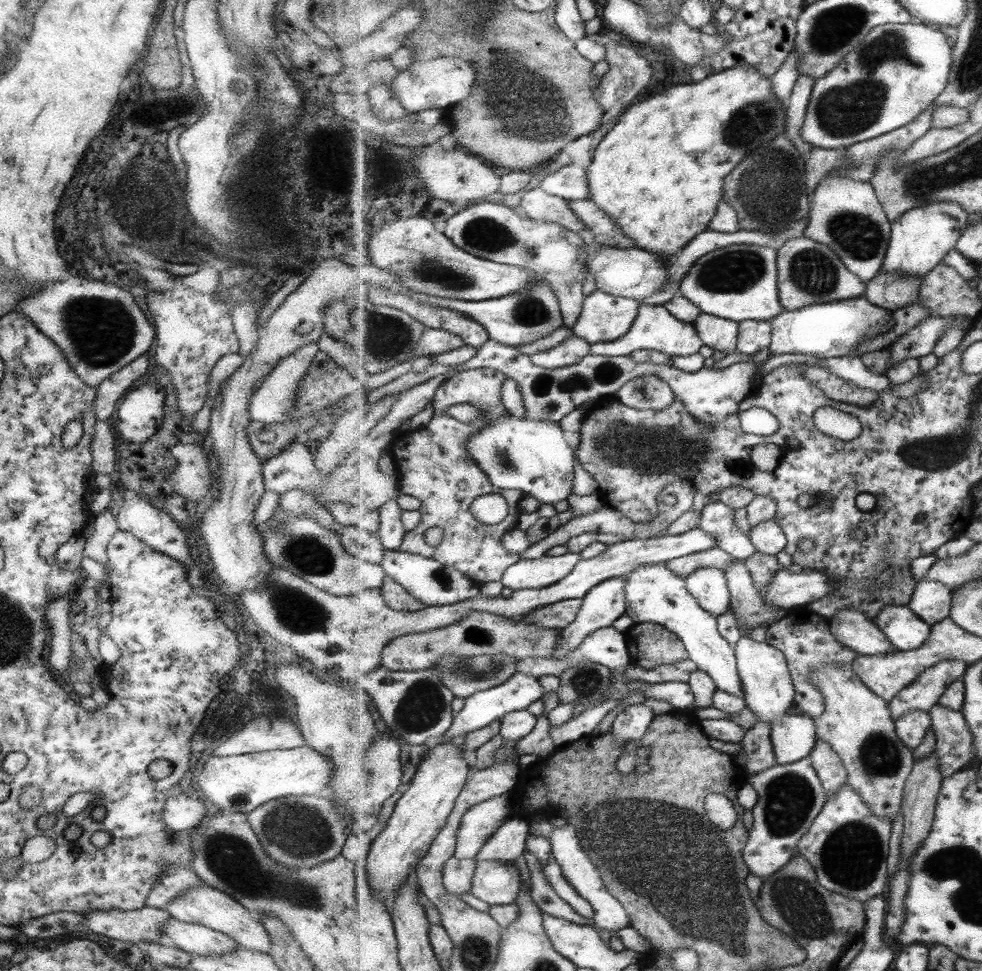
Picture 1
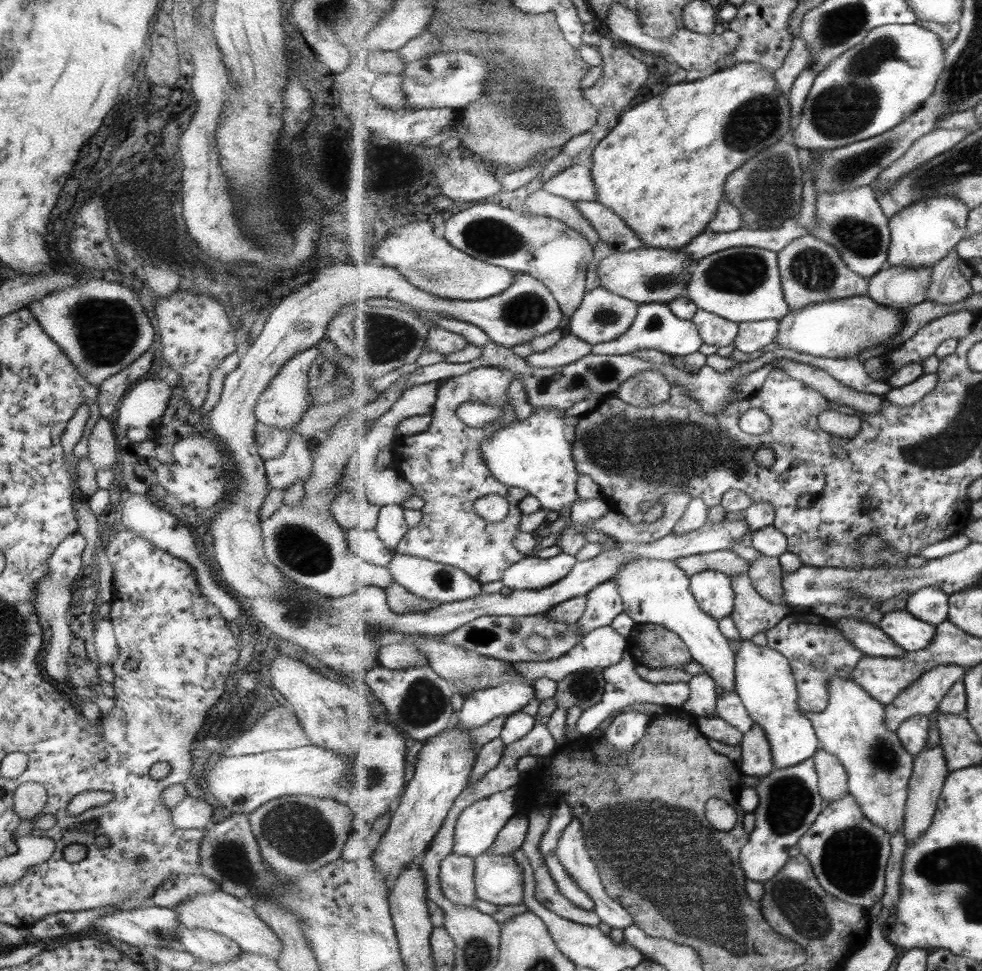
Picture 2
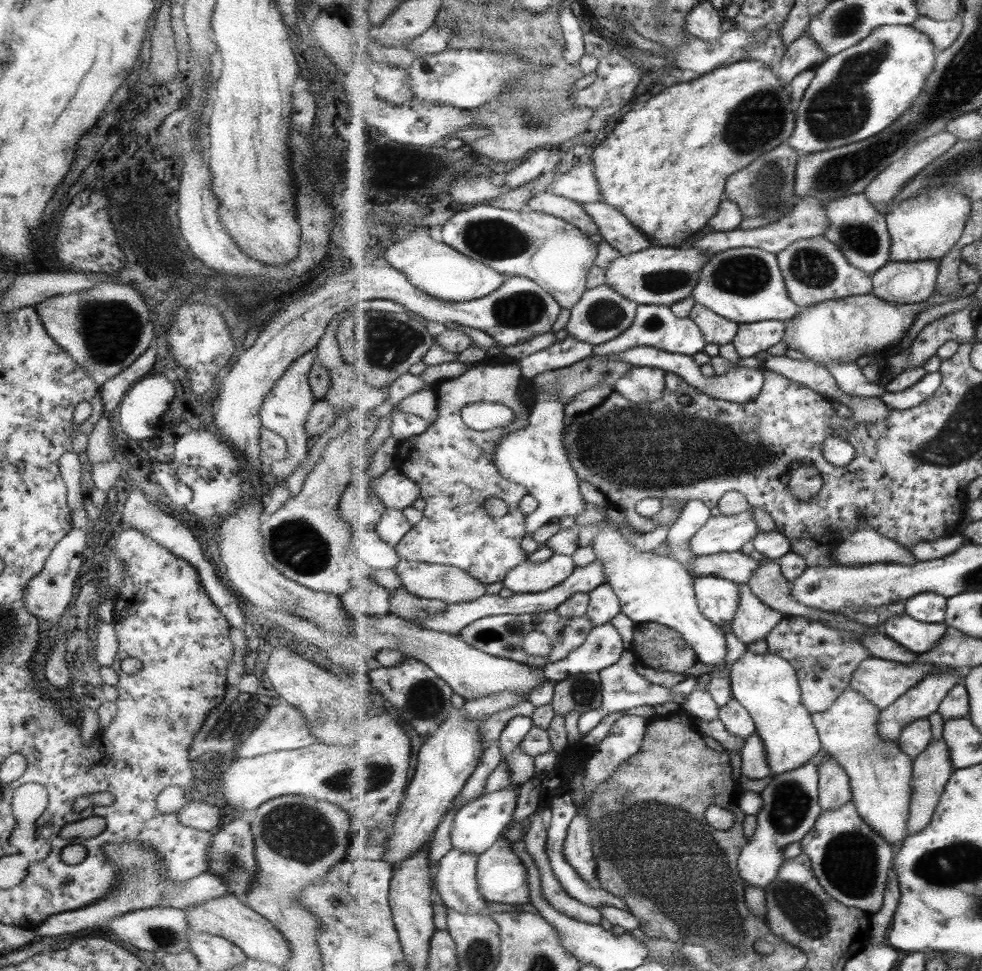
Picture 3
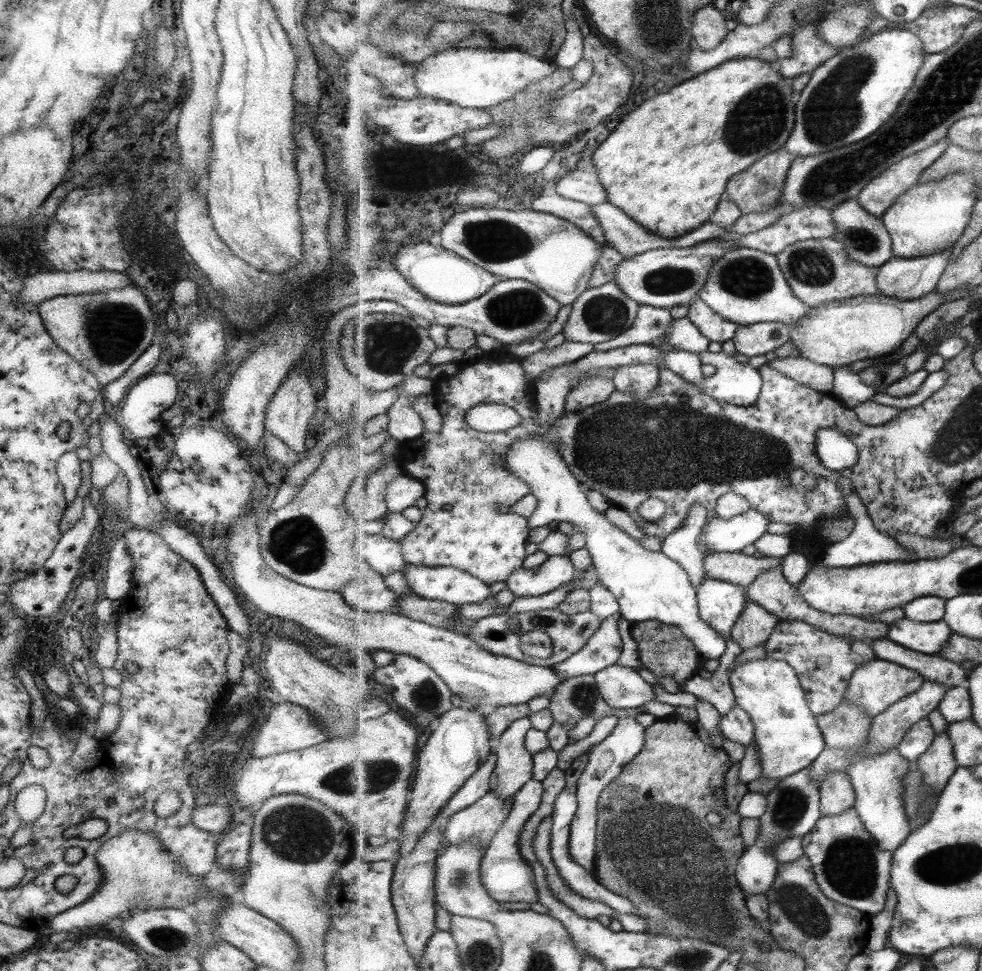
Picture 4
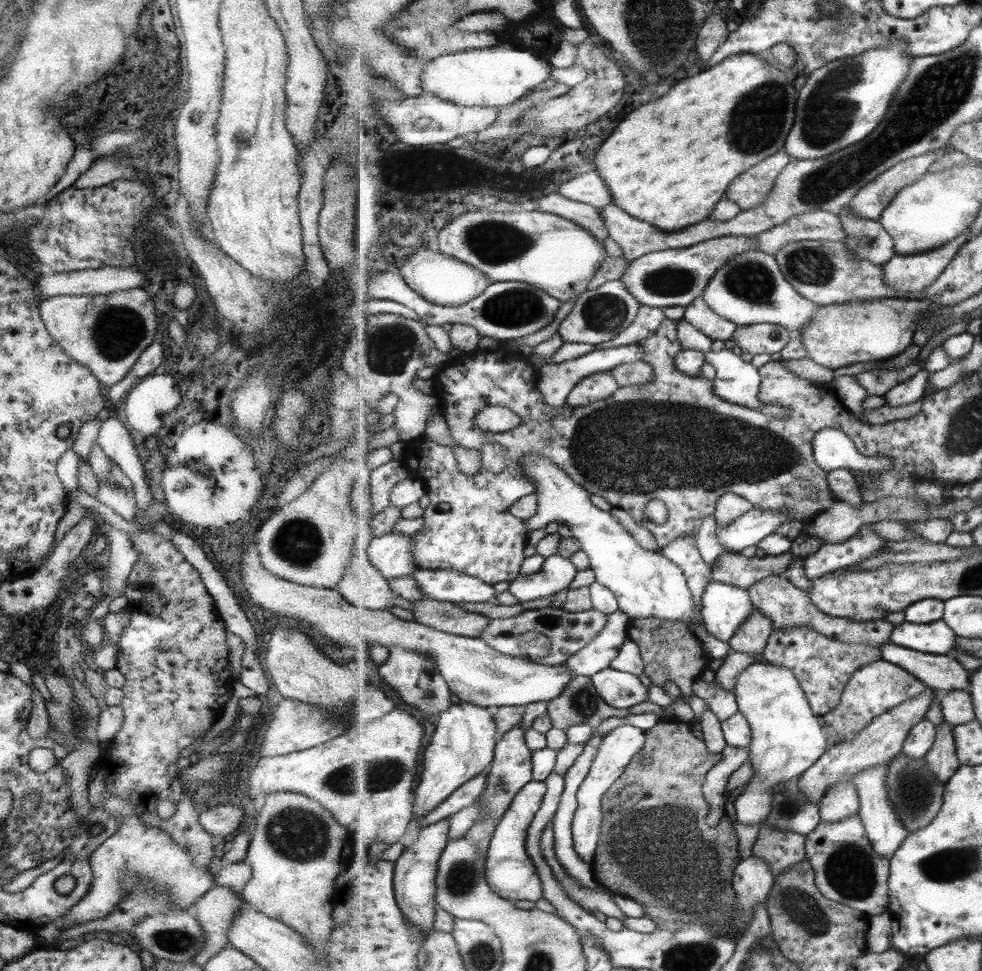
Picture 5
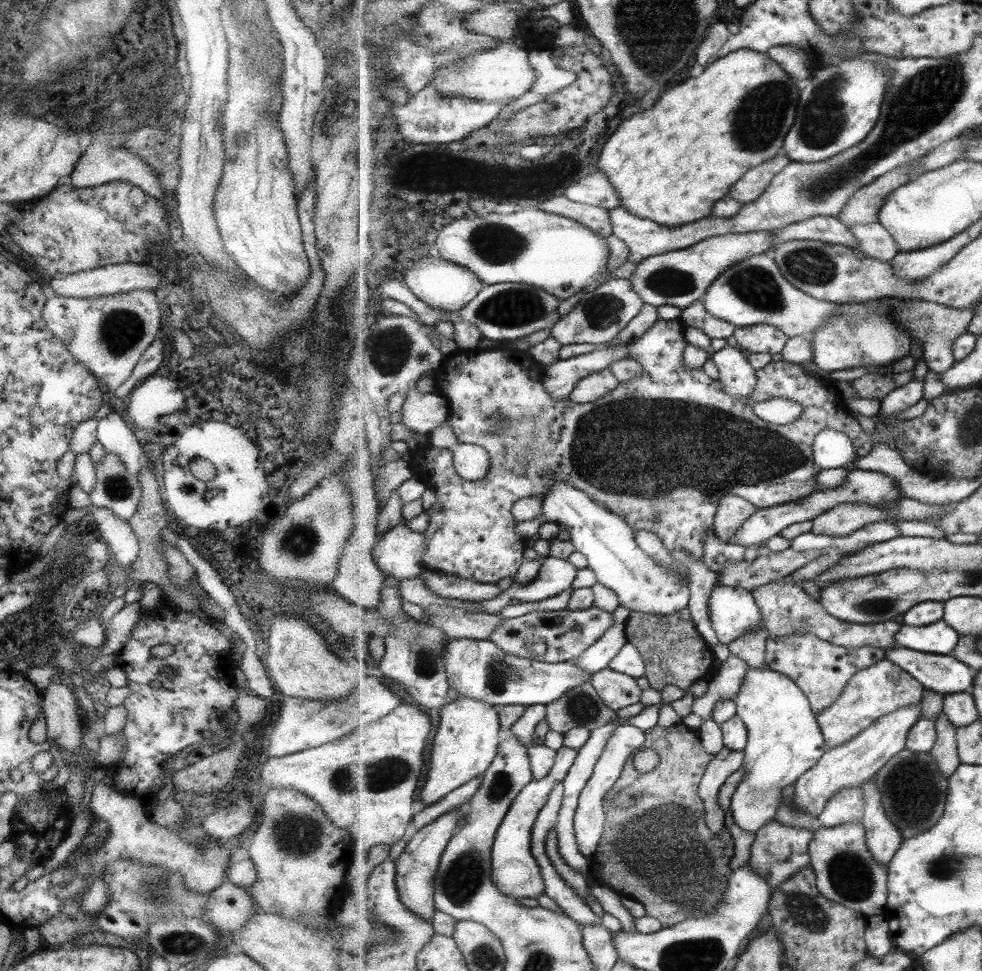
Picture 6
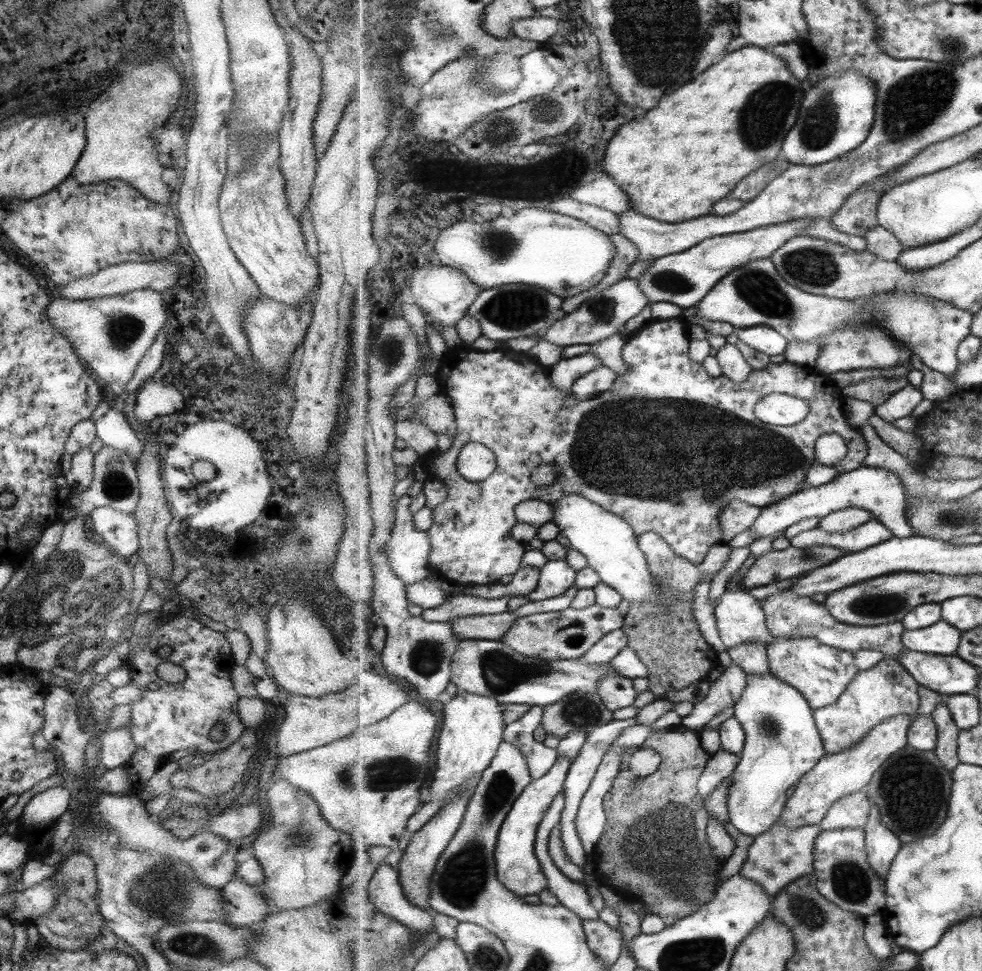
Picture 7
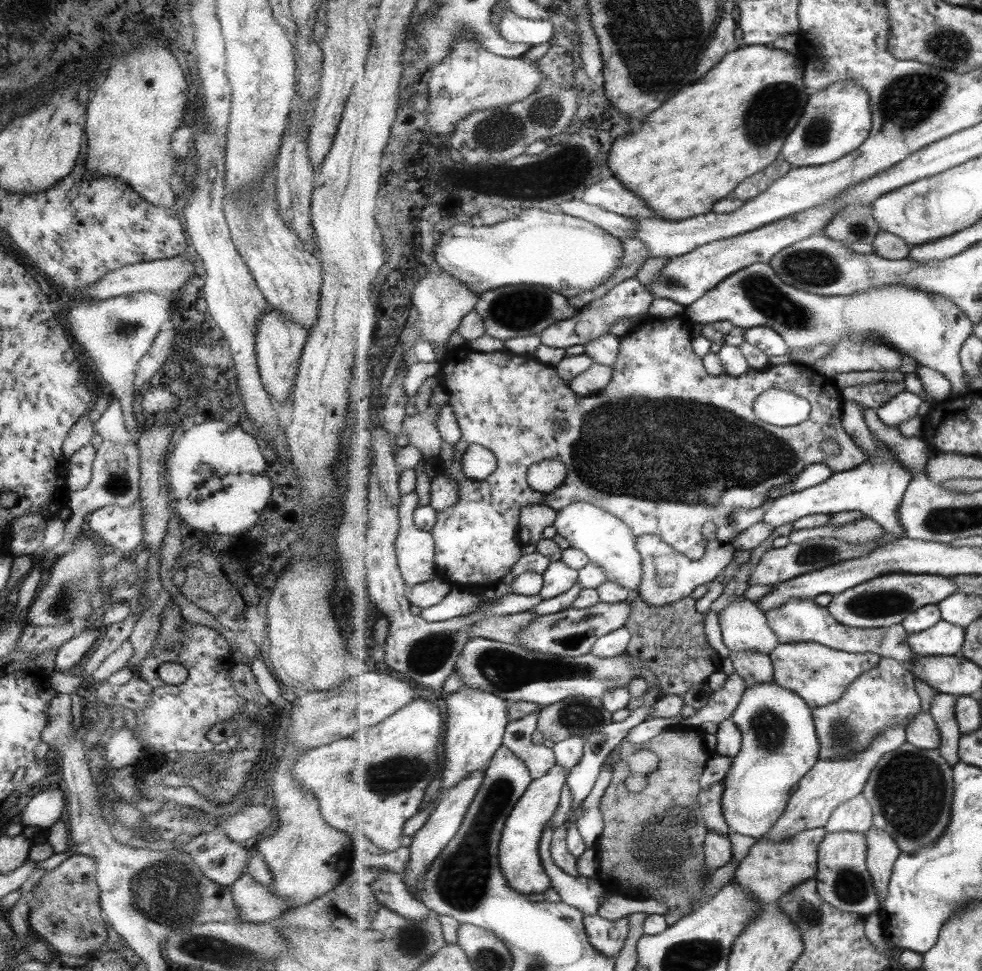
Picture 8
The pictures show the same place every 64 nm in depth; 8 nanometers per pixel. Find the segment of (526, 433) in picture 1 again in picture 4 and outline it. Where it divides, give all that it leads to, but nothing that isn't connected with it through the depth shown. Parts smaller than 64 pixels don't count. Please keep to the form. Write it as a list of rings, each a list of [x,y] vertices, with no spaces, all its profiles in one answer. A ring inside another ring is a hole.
[[[635,344],[607,352],[594,351],[573,364],[557,366],[543,372],[534,382],[538,423],[542,426],[542,432],[527,436],[514,444],[508,452],[505,464],[509,472],[531,485],[532,493],[537,497],[537,508],[533,516],[526,518],[527,529],[535,530],[543,526],[553,527],[558,522],[570,522],[574,532],[582,532],[586,536],[585,547],[591,553],[598,580],[618,597],[620,615],[632,623],[653,620],[677,625],[695,643],[704,660],[717,660],[725,654],[727,640],[700,616],[698,590],[690,579],[690,573],[663,551],[646,549],[640,541],[615,526],[605,513],[593,508],[587,488],[571,473],[567,462],[558,453],[559,448],[554,448],[554,444],[544,436],[546,430],[565,414],[567,396],[572,392],[573,382],[578,382],[581,376],[593,369],[597,371],[637,364],[654,364],[659,368],[679,372],[684,380],[699,386],[707,396],[743,407],[758,404],[764,386],[761,369],[751,368],[746,362],[741,364],[739,360],[723,352],[695,353],[683,350],[665,355],[649,344]],[[705,364],[713,366],[717,372],[705,374]]]

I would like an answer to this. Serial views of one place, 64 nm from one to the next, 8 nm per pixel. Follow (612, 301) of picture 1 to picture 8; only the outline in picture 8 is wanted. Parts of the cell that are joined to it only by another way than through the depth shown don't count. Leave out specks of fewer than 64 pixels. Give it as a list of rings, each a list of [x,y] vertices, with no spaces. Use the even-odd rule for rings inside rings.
[[[633,277],[623,281],[605,296],[589,302],[578,311],[573,318],[551,325],[540,337],[542,344],[551,348],[571,348],[571,346],[587,345],[605,334],[611,332],[611,325],[615,324],[621,317],[629,317],[635,320],[636,317],[645,316],[648,318],[650,308],[656,296],[639,279]]]

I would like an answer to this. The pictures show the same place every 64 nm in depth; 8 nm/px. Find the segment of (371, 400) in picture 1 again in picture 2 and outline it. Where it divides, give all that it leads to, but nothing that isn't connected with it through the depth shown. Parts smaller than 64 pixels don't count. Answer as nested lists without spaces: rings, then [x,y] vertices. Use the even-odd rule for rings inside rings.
[[[489,340],[489,344],[483,348],[483,357],[481,357],[481,359],[473,360],[473,362],[465,364],[451,364],[451,362],[444,361],[437,365],[419,367],[415,372],[407,376],[409,382],[407,382],[404,388],[407,390],[412,386],[417,386],[417,384],[429,384],[429,382],[437,381],[444,382],[455,376],[465,375],[477,368],[503,368],[503,370],[515,372],[515,378],[519,381],[523,381],[523,384],[525,384],[525,392],[527,392],[527,396],[529,396],[529,404],[535,408],[535,412],[545,410],[545,408],[557,408],[561,414],[566,415],[567,411],[570,411],[571,408],[579,404],[585,396],[591,396],[592,394],[602,394],[603,396],[606,396],[617,393],[619,388],[621,388],[627,380],[641,374],[641,372],[647,372],[647,370],[655,368],[655,370],[659,370],[659,372],[663,373],[663,376],[670,381],[672,386],[681,386],[681,388],[687,392],[687,395],[691,396],[691,400],[697,400],[705,414],[717,414],[717,412],[723,412],[731,402],[739,400],[737,399],[737,394],[739,394],[737,393],[737,386],[739,386],[739,381],[745,374],[755,372],[755,370],[763,368],[763,366],[777,360],[777,358],[792,359],[796,362],[815,366],[820,370],[829,372],[829,374],[831,374],[833,378],[836,378],[839,383],[857,392],[885,396],[892,390],[892,387],[888,382],[875,380],[869,375],[866,367],[857,357],[851,359],[819,358],[809,354],[801,354],[801,352],[787,350],[787,348],[784,347],[775,350],[775,352],[765,351],[761,357],[751,362],[743,362],[743,364],[739,364],[729,369],[724,374],[718,374],[717,370],[713,370],[711,366],[705,365],[700,368],[699,375],[693,377],[693,375],[688,374],[688,372],[681,371],[681,368],[673,367],[671,365],[653,365],[653,363],[643,361],[643,359],[639,359],[638,357],[633,356],[633,354],[589,354],[589,356],[581,358],[578,362],[568,366],[533,369],[533,367],[527,363],[527,358],[516,356],[511,349],[493,343],[491,340]]]

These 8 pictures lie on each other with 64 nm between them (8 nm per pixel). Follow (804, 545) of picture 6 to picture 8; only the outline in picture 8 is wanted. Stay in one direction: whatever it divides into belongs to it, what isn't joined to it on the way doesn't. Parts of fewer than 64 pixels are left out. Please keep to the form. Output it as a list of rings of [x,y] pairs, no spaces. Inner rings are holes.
[[[865,516],[862,519],[855,520],[855,522],[837,526],[825,525],[803,530],[791,530],[788,537],[793,544],[799,544],[804,540],[817,537],[861,544],[876,541],[884,532],[884,528],[878,522]]]

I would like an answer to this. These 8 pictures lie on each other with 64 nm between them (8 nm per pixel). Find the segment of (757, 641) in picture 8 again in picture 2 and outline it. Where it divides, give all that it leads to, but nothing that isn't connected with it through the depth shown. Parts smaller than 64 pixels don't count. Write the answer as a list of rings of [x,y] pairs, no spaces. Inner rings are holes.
[[[706,570],[691,577],[691,590],[703,612],[715,620],[732,617],[736,592],[733,579],[727,573]]]

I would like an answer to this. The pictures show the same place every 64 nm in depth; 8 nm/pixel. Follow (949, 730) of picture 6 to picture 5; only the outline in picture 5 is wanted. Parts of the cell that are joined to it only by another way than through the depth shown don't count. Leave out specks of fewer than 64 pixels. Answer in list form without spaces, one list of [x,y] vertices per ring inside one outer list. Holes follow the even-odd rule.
[[[943,721],[937,729],[935,744],[926,754],[925,760],[936,777],[942,783],[947,784],[948,780],[959,770],[962,762],[957,752],[954,726]]]

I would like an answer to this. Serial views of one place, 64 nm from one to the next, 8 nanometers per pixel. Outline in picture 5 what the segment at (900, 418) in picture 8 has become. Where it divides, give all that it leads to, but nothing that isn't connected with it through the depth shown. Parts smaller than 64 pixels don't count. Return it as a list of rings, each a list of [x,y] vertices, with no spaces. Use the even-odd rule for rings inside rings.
[[[929,367],[912,376],[907,382],[896,385],[887,395],[886,406],[901,407],[914,404],[926,396],[927,386],[930,384],[931,371]]]

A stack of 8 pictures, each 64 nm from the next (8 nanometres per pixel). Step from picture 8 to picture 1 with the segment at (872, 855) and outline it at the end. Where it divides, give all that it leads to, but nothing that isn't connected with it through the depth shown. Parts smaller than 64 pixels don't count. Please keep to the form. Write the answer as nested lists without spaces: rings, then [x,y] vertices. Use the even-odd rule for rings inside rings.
[[[845,664],[820,666],[814,670],[811,680],[826,698],[826,711],[823,716],[813,718],[818,738],[828,742],[831,748],[834,748],[834,751],[842,757],[848,772],[848,784],[862,796],[867,805],[871,806],[871,813],[875,813],[875,817],[879,819],[895,821],[901,815],[907,779],[914,771],[917,760],[914,749],[909,748],[899,738],[890,703],[883,700],[883,697],[877,696],[865,681],[859,678],[858,673]]]

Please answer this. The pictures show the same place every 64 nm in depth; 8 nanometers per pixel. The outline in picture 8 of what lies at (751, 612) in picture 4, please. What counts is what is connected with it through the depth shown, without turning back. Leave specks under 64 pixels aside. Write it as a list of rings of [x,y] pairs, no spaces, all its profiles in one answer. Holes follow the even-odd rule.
[[[733,652],[730,659],[734,662],[736,672],[743,677],[747,689],[756,684],[763,685],[764,682],[775,681],[772,658],[765,652]]]

